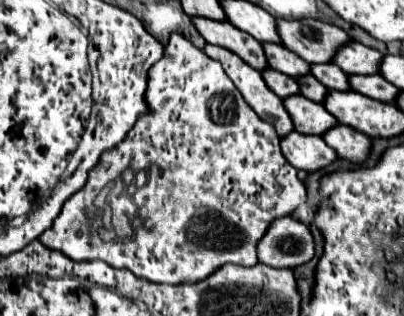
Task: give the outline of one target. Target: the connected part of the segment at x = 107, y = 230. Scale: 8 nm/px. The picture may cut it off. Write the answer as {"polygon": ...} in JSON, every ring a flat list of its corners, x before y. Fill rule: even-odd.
{"polygon":[[171,33,169,43,165,45,163,57,149,69,145,101,147,101,147,109,151,109,151,113,141,117,139,121,135,121,131,133,127,133,127,137,115,149,111,149,111,153,103,153,103,165,99,165,99,169,95,169,95,173,89,173,87,183,65,201,59,217,53,221,51,229,47,229,43,233,43,237,39,237,39,241,47,249,61,251,63,255,67,255,73,261,97,261,99,259,115,269,127,269,139,279,147,279,151,283,169,283,169,285,179,285,179,283,185,285,185,283,203,281,211,273,215,273,219,267,223,267,225,263,235,263,235,265,243,265,243,267,257,265,257,243,261,241,265,231,271,227,273,219,291,215,299,205,303,205,307,201,307,189,297,179,297,169,291,167,281,153,275,127,271,127,267,121,263,121,245,103,243,95,237,91,237,87,233,85,233,81,227,77,227,73,223,71,223,67,217,61,207,57,201,49,197,49,181,33],[103,189,111,189,111,191,107,193,105,199,99,199,95,205,93,203,95,193,101,193]]}

